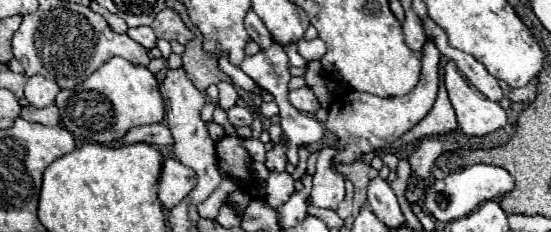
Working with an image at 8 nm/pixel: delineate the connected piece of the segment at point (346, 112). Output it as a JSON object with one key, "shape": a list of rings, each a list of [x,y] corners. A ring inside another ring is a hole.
{"shape":[[[426,40],[424,50],[422,50],[422,76],[420,76],[418,86],[410,94],[398,96],[398,98],[378,98],[378,96],[364,94],[364,92],[348,92],[348,94],[338,96],[330,104],[328,120],[324,122],[324,126],[332,134],[338,136],[336,146],[340,146],[340,152],[334,156],[334,162],[346,162],[346,164],[354,162],[362,158],[364,154],[378,150],[380,146],[392,144],[404,132],[408,132],[414,124],[418,124],[418,120],[422,120],[430,112],[436,100],[438,62],[440,62],[438,48],[430,40]]]}

